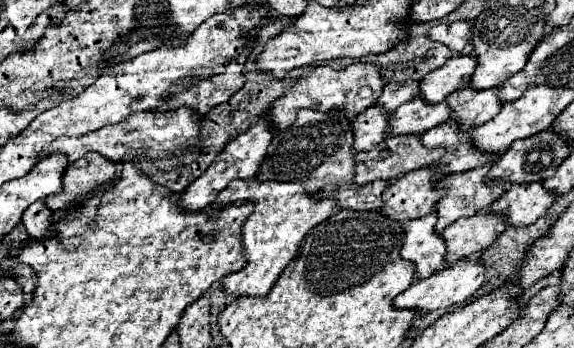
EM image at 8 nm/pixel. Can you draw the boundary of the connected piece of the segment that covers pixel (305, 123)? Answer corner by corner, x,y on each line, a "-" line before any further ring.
299,111
299,119
287,131
279,131
259,167
257,179
261,181
297,181
305,187
305,193
315,195
325,185
343,185
353,179
353,131
349,131
349,119
341,113
329,111

